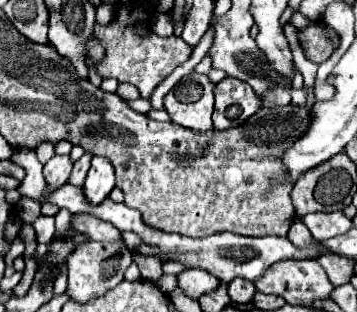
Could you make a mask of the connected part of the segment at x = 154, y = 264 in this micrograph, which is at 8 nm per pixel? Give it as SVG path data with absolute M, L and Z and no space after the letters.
M132 252L132 259L140 268L143 279L155 282L163 275L162 263L159 259L140 255L138 252Z

